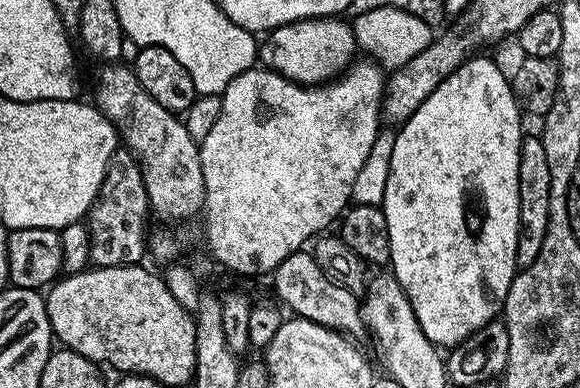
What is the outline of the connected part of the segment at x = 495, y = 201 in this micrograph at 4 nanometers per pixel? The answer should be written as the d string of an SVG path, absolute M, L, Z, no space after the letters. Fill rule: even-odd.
M481 55L470 56L462 65L457 68L450 77L443 79L443 83L439 83L439 87L435 87L435 91L431 91L431 95L427 95L427 99L423 99L423 103L406 119L403 124L396 130L397 138L395 139L395 147L391 151L391 167L387 175L387 191L385 192L385 218L387 219L387 235L391 239L391 255L389 256L389 265L393 278L403 287L403 291L407 295L407 299L411 303L411 307L415 313L415 319L419 323L419 327L423 331L423 335L427 335L427 339L432 345L438 347L456 347L461 342L468 339L473 333L479 331L485 324L494 318L494 315L500 314L503 309L503 298L509 290L509 282L511 275L518 272L517 264L517 155L519 152L519 132L517 133L517 113L519 114L519 106L516 97L511 95L511 81L508 76L501 74L501 69L497 65L493 65L493 61L489 57L477 57Z

